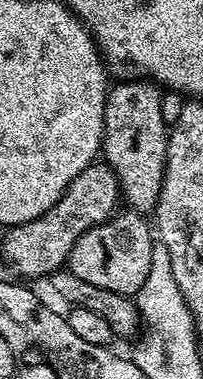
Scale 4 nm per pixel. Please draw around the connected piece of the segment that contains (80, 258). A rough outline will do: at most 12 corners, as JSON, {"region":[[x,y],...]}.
{"region":[[116,212],[73,243],[66,268],[134,298],[148,278],[153,229]]}

